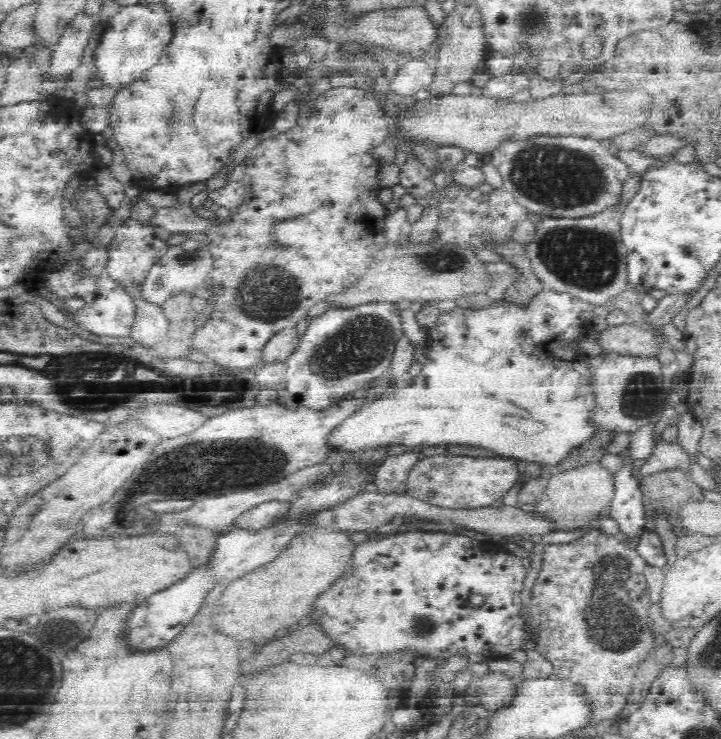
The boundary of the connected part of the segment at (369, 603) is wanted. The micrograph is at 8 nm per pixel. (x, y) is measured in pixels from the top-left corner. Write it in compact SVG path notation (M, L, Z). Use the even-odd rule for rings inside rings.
M410 525L405 533L394 537L373 537L372 541L360 544L358 550L354 552L354 570L347 570L343 578L338 580L338 584L330 592L326 592L326 596L320 598L318 618L313 618L313 620L320 621L324 625L325 630L335 638L336 644L341 644L341 646L356 650L356 652L358 650L386 652L386 650L394 650L394 648L420 648L422 652L428 652L430 656L456 656L456 654L476 653L482 654L488 660L506 657L514 654L516 650L520 650L527 630L522 614L520 614L522 612L522 592L526 588L526 576L531 570L531 560L529 558L518 558L509 553L508 550L504 550L504 547L498 551L487 552L484 545L479 541L468 536L454 534L445 528L442 528L442 530L436 530L436 528L432 528L432 532L417 532L414 530L414 526ZM472 592L482 592L485 598L488 598L488 602L483 604L482 608L470 608L466 604L466 600L470 598Z

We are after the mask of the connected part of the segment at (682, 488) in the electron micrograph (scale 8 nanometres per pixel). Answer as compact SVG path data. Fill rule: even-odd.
M658 472L640 480L642 503L646 515L653 516L656 509L662 509L669 516L685 501L702 501L700 488L690 475L683 472Z

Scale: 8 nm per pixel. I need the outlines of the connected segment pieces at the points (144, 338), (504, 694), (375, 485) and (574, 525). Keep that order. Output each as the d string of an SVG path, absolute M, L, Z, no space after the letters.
M139 286L130 288L127 292L137 301L137 316L133 330L128 334L130 341L136 345L153 347L164 338L168 332L169 323L156 304L149 304L137 296Z
M489 671L464 688L461 702L468 706L484 706L492 713L511 706L517 690L518 686L504 672Z
M414 452L388 456L376 472L371 483L371 491L378 495L395 494L405 481L405 476L410 467L420 456L420 454L414 454Z
M601 460L574 465L546 479L544 492L534 502L535 512L550 517L565 531L579 529L605 514L617 492L615 476L608 467L604 467Z

